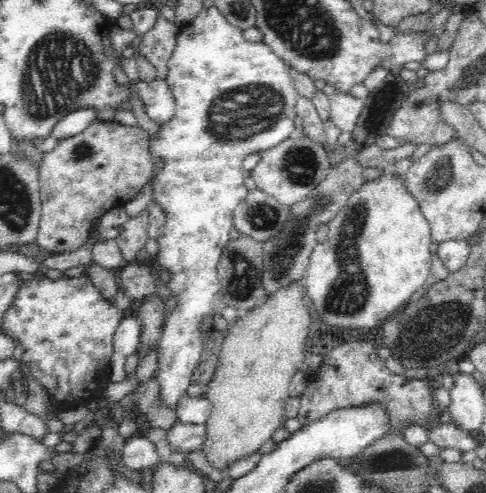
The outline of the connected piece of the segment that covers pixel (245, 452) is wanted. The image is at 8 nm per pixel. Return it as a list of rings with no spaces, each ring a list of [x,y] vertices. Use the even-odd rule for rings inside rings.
[[[301,279],[286,290],[276,292],[270,300],[261,301],[254,309],[242,312],[235,325],[226,331],[215,374],[204,394],[212,405],[212,412],[204,424],[206,432],[200,450],[212,470],[226,475],[232,464],[259,451],[284,424],[283,412],[290,397],[290,378],[304,366],[306,360],[304,345],[311,322],[310,312],[302,299],[304,295],[304,279]]]

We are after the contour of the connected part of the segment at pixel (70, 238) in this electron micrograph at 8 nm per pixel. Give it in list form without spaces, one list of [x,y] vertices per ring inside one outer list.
[[[92,119],[72,136],[59,140],[55,148],[44,154],[39,170],[42,216],[36,244],[40,248],[59,253],[78,248],[88,237],[90,228],[108,209],[132,200],[153,175],[154,163],[150,148],[151,137],[142,126],[122,124],[118,119]]]

